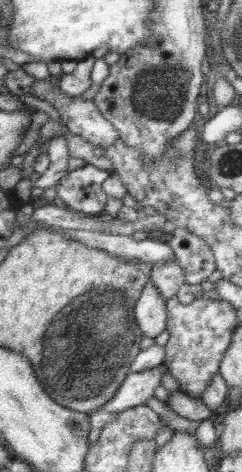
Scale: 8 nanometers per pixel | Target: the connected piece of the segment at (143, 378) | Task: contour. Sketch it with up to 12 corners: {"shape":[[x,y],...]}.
{"shape":[[166,364],[130,372],[101,410],[121,413],[154,396]]}

